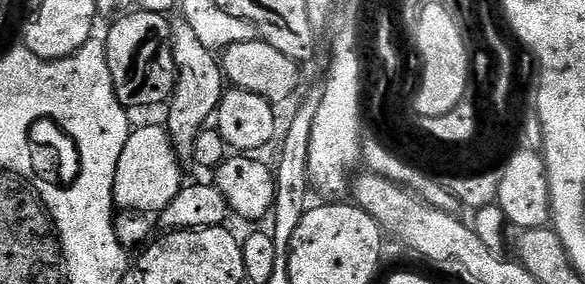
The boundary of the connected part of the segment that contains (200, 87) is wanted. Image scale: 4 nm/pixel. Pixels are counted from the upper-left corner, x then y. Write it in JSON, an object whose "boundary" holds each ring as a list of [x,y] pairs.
{"boundary":[[[183,17],[171,20],[172,24],[172,52],[176,66],[176,89],[172,92],[170,106],[167,108],[168,120],[166,126],[168,136],[176,147],[176,156],[182,161],[192,159],[194,141],[200,131],[205,130],[204,123],[213,118],[220,109],[220,102],[226,90],[224,68],[214,54],[211,47],[202,45],[202,41],[194,34],[190,21]]]}

